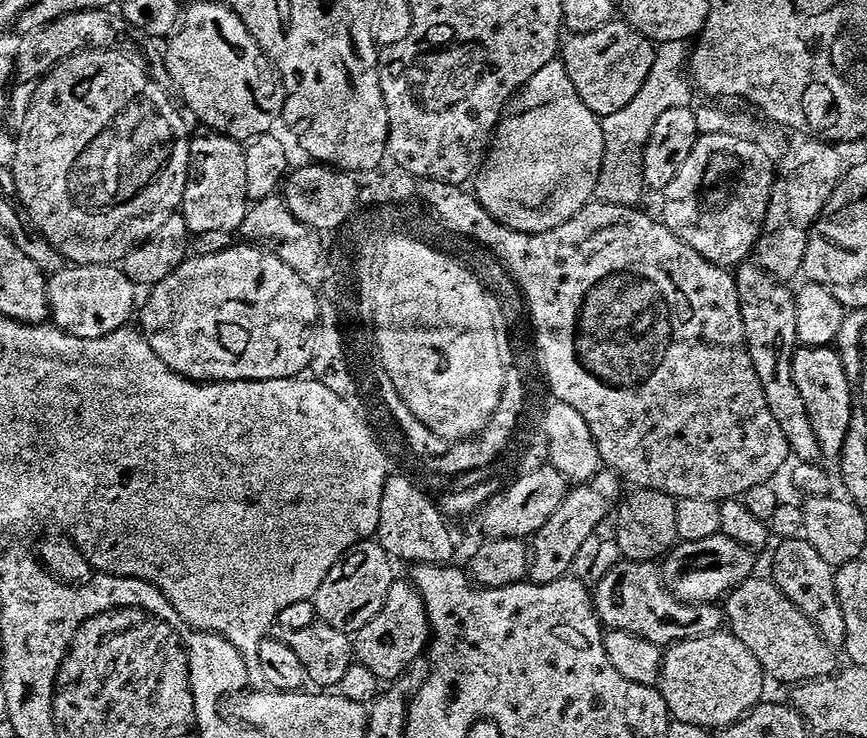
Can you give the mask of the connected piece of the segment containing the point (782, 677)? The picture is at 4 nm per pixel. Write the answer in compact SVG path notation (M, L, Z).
M753 578L729 592L726 597L726 624L731 635L739 638L742 646L746 646L746 650L750 650L754 658L758 658L765 673L771 679L773 676L780 684L795 686L809 680L823 680L824 677L831 676L837 671L836 656L828 649L829 641L825 639L820 629L806 618L806 614L802 614L798 606L794 606L792 600L788 600L780 593L771 579Z

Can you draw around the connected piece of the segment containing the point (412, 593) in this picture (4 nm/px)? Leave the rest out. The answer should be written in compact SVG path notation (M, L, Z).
M397 579L390 594L386 598L386 606L362 631L354 637L354 656L359 663L364 664L381 682L396 682L396 679L419 658L424 647L430 644L430 625L428 622L428 607L424 598L416 589L416 585L407 579Z

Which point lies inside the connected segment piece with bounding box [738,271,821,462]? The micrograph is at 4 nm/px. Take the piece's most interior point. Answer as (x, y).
(769, 310)

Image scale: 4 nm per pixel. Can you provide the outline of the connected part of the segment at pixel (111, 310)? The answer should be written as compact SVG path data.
M107 264L65 266L61 272L51 273L48 281L51 323L68 338L106 338L119 328L129 327L131 320L128 319L138 308L136 292L137 285L132 284L119 267Z

